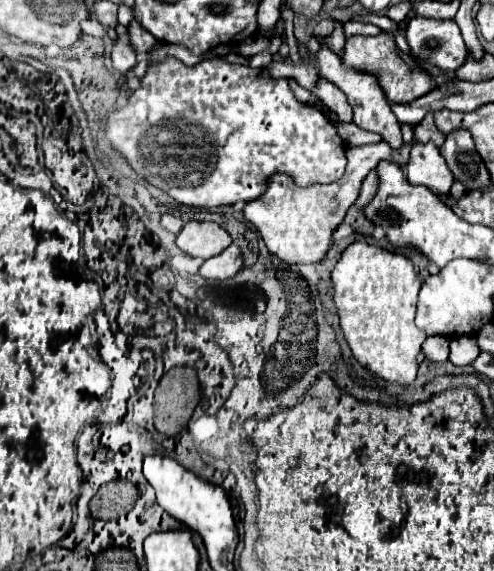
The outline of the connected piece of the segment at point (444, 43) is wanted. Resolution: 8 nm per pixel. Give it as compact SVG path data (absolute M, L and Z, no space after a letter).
M413 17L407 27L407 41L413 53L445 71L455 71L469 51L455 21Z

